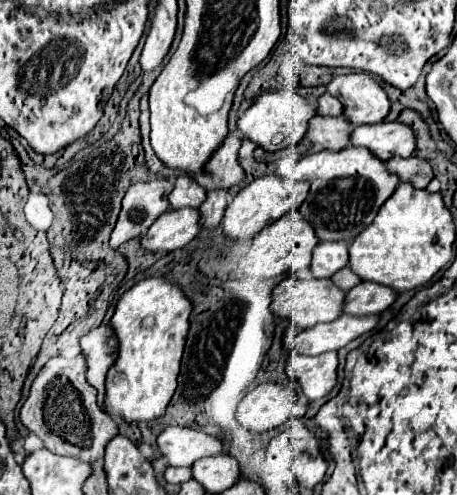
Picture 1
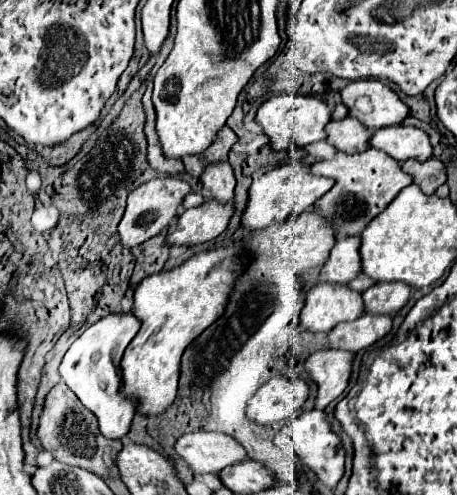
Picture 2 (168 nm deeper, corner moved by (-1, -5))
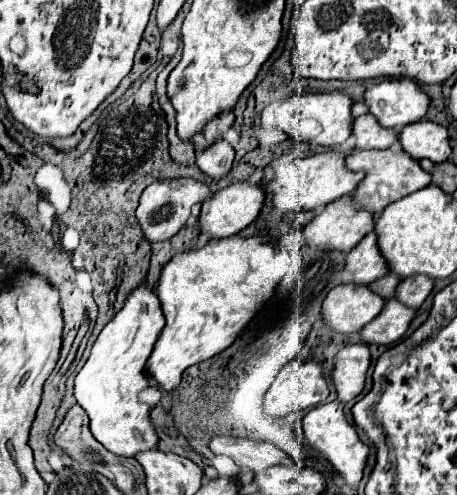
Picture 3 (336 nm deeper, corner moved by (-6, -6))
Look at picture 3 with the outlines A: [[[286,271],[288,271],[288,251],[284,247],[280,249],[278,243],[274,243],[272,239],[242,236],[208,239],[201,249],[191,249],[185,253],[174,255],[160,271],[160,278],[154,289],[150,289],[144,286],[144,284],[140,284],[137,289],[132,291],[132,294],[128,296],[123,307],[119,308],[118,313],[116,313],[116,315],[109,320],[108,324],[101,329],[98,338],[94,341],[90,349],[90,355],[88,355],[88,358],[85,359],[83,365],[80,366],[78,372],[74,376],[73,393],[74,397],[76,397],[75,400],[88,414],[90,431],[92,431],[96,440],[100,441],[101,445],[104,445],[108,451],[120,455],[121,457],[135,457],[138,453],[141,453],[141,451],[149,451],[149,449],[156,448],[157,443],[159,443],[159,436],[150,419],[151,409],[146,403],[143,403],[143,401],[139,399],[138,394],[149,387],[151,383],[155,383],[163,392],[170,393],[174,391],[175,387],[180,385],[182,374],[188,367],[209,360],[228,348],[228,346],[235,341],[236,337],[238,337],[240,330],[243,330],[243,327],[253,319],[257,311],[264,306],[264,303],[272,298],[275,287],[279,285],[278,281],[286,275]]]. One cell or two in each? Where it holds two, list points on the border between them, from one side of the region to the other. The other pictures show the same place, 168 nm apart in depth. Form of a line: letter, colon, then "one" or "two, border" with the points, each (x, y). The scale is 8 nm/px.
A: two, border (154, 289), (164, 317), (164, 323), (144, 366), (146, 375), (152, 382)

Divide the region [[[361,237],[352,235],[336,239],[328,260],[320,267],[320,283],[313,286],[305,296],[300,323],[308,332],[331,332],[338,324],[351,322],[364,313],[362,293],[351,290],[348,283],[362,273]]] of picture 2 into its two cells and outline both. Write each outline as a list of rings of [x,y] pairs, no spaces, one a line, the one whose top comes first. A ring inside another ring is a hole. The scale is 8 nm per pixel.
[[[361,237],[336,239],[328,260],[320,267],[320,282],[348,284],[362,273]]]
[[[320,282],[313,286],[305,296],[305,306],[301,310],[300,323],[308,332],[331,332],[338,324],[351,322],[364,313],[362,293],[351,290],[348,284]]]

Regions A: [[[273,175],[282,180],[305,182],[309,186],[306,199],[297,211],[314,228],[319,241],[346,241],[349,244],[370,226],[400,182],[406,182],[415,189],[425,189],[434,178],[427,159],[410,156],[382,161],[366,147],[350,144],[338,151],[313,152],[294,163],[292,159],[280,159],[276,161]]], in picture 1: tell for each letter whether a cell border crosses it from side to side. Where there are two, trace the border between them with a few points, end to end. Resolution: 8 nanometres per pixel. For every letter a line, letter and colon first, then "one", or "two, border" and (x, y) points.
A: two, border (385, 161), (386, 168), (401, 181)

